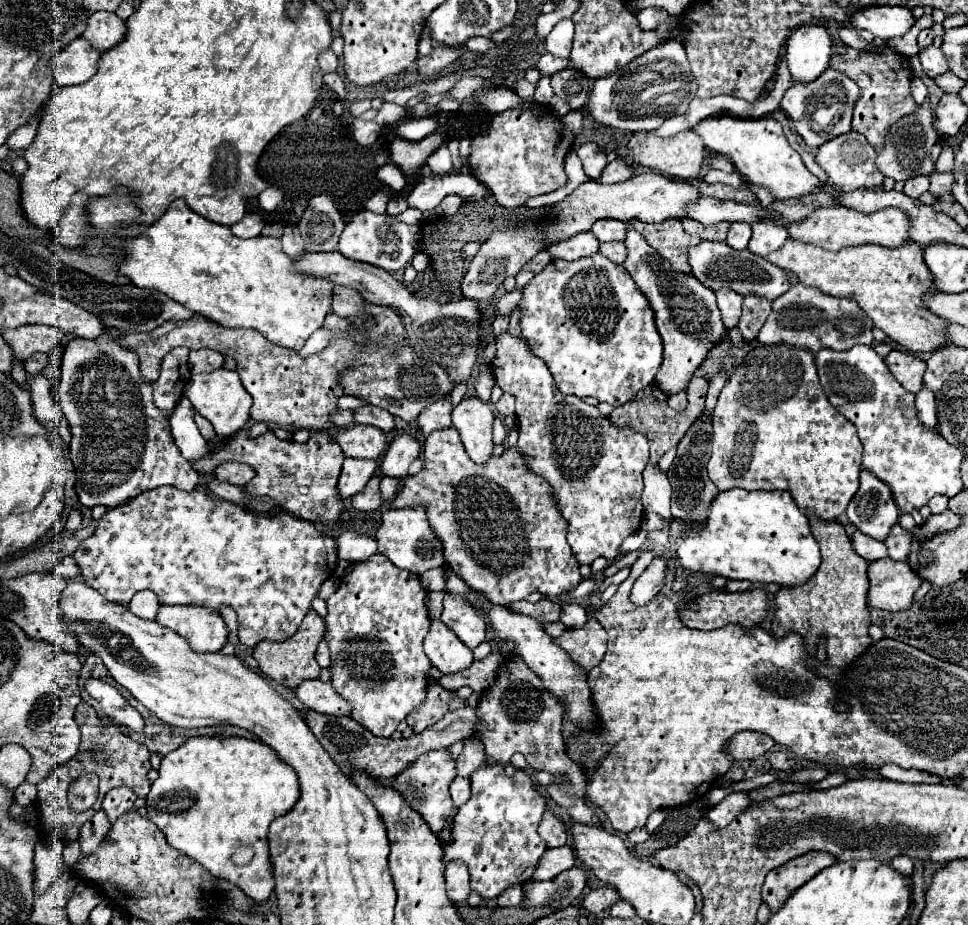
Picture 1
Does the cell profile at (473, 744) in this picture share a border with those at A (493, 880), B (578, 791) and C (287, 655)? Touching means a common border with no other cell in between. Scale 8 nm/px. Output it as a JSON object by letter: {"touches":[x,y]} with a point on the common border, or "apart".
{"A":{"touches":[477,769]},"B":{"touches":[484,747]},"C":"apart"}

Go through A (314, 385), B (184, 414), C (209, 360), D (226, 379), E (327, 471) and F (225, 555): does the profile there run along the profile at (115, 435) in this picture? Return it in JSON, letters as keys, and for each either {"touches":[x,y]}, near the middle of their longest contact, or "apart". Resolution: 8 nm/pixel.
{"A":{"touches":[139,361]},"B":{"touches":[172,434]},"C":{"touches":[188,362]},"D":{"touches":[186,384]},"E":{"touches":[195,469]},"F":{"touches":[150,490]}}

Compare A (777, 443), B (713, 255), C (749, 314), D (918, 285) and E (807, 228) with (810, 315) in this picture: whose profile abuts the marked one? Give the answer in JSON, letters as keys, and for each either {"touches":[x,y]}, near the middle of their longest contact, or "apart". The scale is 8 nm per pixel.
{"A":{"touches":[786,344]},"B":{"touches":[781,294]},"C":{"touches":[764,322]},"D":{"touches":[840,297]},"E":"apart"}

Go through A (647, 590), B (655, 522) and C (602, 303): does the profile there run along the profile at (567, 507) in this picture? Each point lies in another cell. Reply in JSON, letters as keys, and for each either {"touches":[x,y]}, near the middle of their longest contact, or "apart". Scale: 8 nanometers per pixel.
{"A":"apart","B":{"touches":[641,519]},"C":{"touches":[548,369]}}

